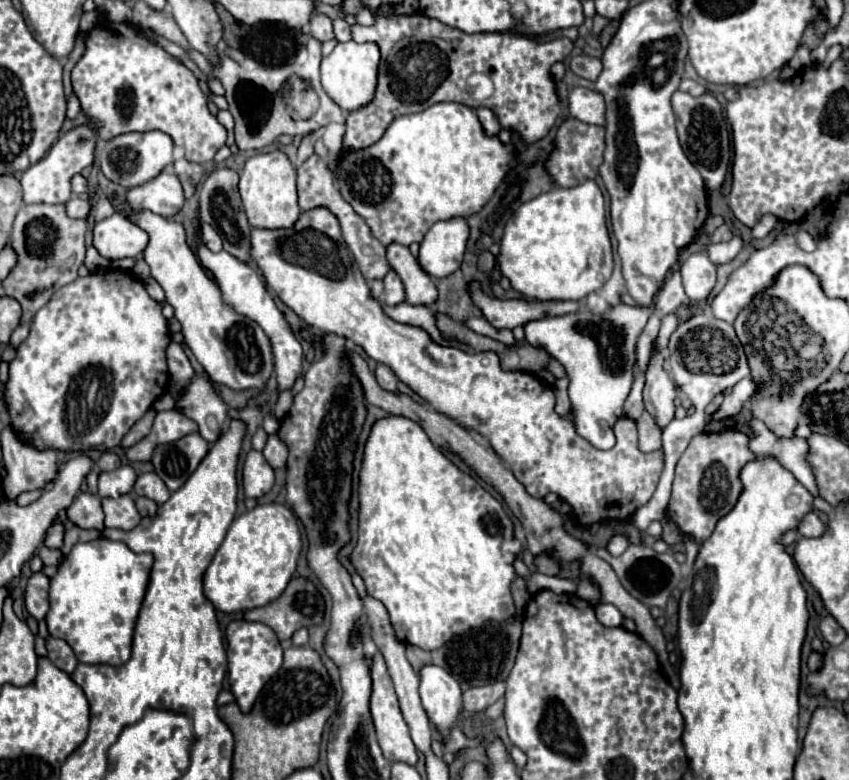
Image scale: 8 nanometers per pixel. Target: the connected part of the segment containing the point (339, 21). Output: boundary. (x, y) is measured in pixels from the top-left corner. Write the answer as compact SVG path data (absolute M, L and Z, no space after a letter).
M337 17L333 21L333 29L335 29L335 39L337 41L349 41L351 39L351 27L347 25L347 21L343 17Z

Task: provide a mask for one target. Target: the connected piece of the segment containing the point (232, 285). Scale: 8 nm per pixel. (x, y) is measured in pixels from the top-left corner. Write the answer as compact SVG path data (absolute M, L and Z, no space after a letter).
M205 245L199 247L197 251L199 261L205 269L209 269L215 275L215 281L223 293L225 303L229 303L237 313L257 321L261 325L261 329L269 335L271 345L273 345L273 355L275 355L275 371L277 371L277 385L279 391L291 389L297 375L301 375L301 361L303 361L303 349L299 339L293 335L293 331L289 329L287 321L283 319L283 315L279 313L279 309L275 307L271 295L267 293L267 287L261 283L257 269L253 265L241 263L239 259L235 259L233 255L229 255L227 251L219 251L219 253L211 253Z

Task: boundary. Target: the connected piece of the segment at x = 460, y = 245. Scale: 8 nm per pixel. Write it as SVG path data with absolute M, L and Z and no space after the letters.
M465 219L437 221L425 235L419 249L419 265L431 277L455 273L463 261L469 227Z

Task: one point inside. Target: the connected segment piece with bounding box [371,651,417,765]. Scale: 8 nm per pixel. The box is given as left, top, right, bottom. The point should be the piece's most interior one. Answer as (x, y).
(392, 733)

